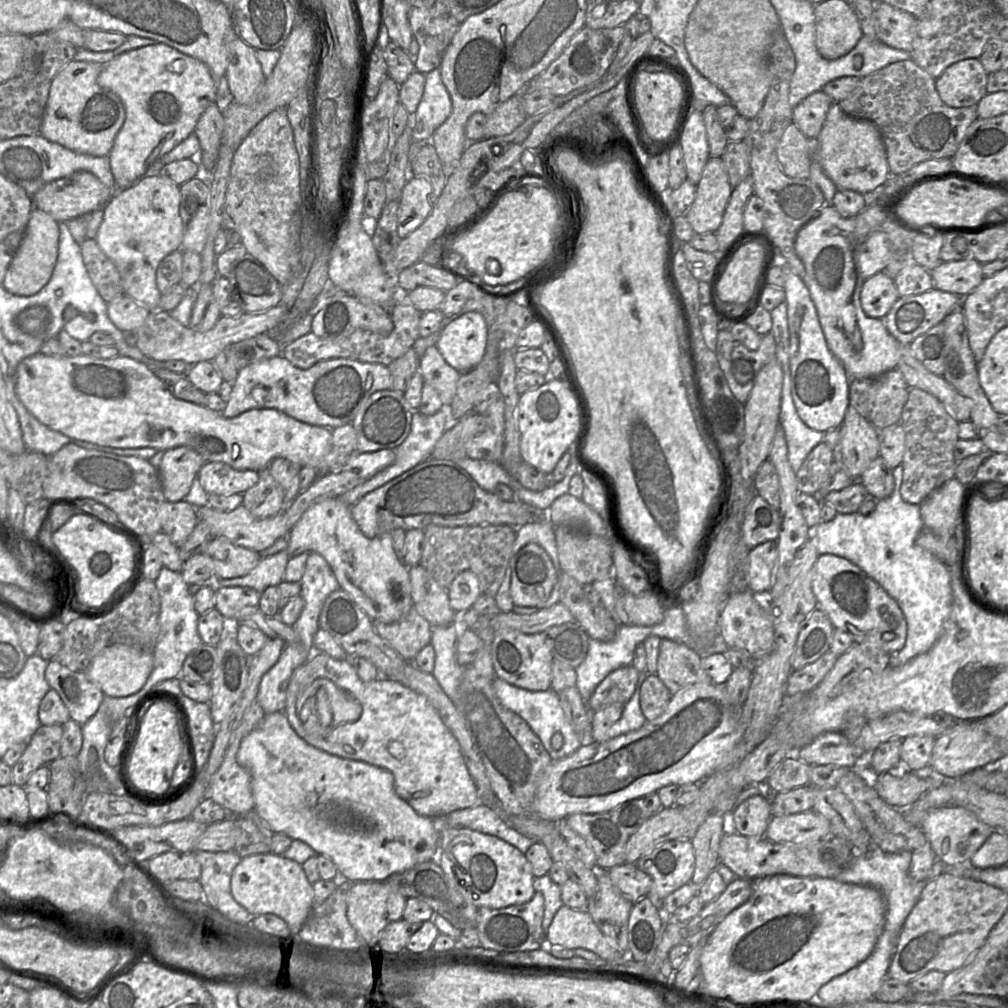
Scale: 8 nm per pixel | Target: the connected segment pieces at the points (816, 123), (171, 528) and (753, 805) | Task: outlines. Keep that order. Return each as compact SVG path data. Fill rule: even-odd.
M823 90L803 99L792 110L792 121L807 138L817 138L833 99Z
M186 500L164 502L159 512L162 532L177 546L181 546L196 527L199 518L197 509Z
M766 796L750 797L733 811L735 832L745 837L763 838L771 817L770 800Z

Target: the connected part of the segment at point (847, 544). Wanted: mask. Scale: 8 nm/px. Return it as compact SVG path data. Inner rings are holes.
M902 465L896 466L892 471L895 480L894 490L889 497L877 500L873 512L868 515L859 512L837 513L832 520L809 527L808 539L815 545L818 555L833 554L848 559L875 580L897 602L907 622L904 647L897 654L890 655L890 666L899 667L927 652L935 644L951 610L952 590L950 568L915 542L924 523L920 515L920 505L905 502L901 497Z

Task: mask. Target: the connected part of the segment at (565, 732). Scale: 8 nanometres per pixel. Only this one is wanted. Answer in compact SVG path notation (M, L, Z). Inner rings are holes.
M496 676L493 680L493 689L500 703L505 708L515 712L529 724L533 732L541 740L552 760L563 759L573 754L585 744L586 737L579 735L567 721L561 707L559 694L551 688L546 691L530 691L514 686ZM555 733L561 733L563 736L563 745L557 750L552 747L552 737Z

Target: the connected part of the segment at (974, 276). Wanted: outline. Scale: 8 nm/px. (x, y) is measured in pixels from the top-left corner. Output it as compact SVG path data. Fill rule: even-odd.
M974 259L941 262L930 271L935 288L965 297L985 278L982 264Z

